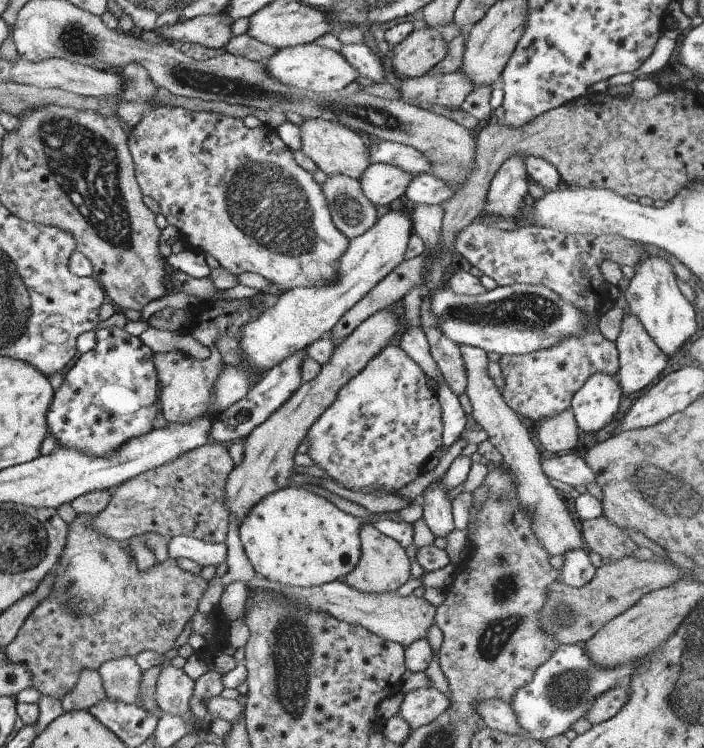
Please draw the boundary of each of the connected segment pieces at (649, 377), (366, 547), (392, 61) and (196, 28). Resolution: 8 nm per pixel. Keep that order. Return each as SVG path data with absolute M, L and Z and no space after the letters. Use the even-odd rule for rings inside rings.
M627 311L625 314L620 334L616 338L615 343L619 352L618 384L620 384L624 396L636 394L642 388L648 388L652 382L656 382L658 378L662 377L660 374L664 372L669 357L660 350L660 346L654 344L652 336L646 332L644 324L632 312Z
M366 522L360 528L361 556L356 568L352 569L342 580L368 594L386 593L398 590L410 578L410 559L406 551L396 540L382 534L375 525Z
M436 28L413 30L398 46L390 48L388 66L402 76L421 77L442 62L448 52L446 42Z
M225 13L197 16L192 20L179 20L178 24L162 27L160 31L171 44L198 43L209 49L222 50L232 40L231 26L235 21Z

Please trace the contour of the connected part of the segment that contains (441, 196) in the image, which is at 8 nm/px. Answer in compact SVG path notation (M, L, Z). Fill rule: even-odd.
M432 173L414 175L405 194L416 205L442 205L454 195L452 188L448 188L444 180L436 178Z

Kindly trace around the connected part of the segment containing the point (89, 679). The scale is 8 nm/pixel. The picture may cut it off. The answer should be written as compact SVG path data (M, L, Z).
M84 669L79 674L79 680L76 686L60 698L62 708L65 713L86 710L92 708L96 702L102 702L106 698L104 686L102 686L102 677L96 670Z

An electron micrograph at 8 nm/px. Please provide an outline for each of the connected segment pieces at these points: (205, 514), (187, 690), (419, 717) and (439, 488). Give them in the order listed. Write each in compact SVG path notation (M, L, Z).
M206 443L205 445L185 452L184 455L178 457L170 463L164 463L158 468L143 472L142 474L139 474L138 476L135 476L134 478L123 482L119 487L115 488L112 491L111 500L108 503L108 506L106 506L106 508L104 508L104 510L102 510L97 515L94 515L94 520L92 520L92 528L94 528L96 532L100 532L100 534L104 534L104 536L112 538L112 540L119 540L123 543L125 543L127 540L130 540L130 538L132 538L133 536L143 536L145 532L162 534L162 536L164 536L167 540L178 535L186 535L189 537L205 540L209 543L225 543L231 518L230 512L228 512L228 510L226 510L226 506L224 506L224 500L226 500L226 492L224 492L224 488L226 486L228 474L232 472L232 468L234 468L235 466L232 458L230 457L230 455L228 455L228 449L229 448L224 443L214 444L212 446Z
M164 664L161 666L160 676L156 680L156 704L164 713L176 714L177 716L186 716L190 714L190 720L196 720L194 714L190 711L190 700L194 692L194 681L183 669Z
M421 687L404 694L398 715L410 725L410 730L430 724L450 706L450 700L435 687Z
M440 478L431 482L418 499L422 504L424 522L435 538L444 538L455 528L449 491Z

